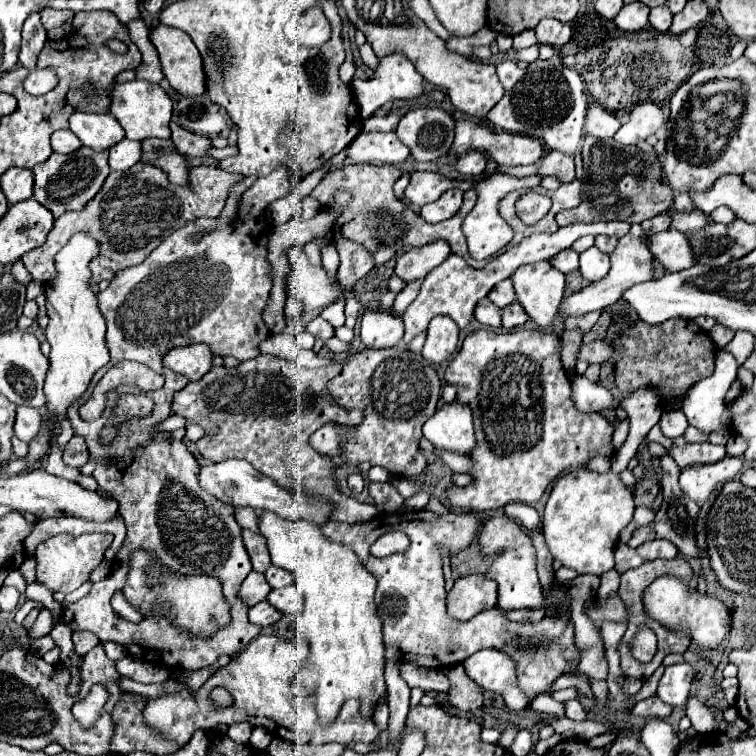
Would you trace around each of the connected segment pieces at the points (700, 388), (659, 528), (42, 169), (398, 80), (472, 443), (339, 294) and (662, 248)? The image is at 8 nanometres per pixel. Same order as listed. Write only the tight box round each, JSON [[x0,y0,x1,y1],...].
[[681,350,739,434],[629,454,699,558],[33,146,109,218],[351,54,425,118],[423,402,477,456],[287,246,347,310],[647,230,697,272]]

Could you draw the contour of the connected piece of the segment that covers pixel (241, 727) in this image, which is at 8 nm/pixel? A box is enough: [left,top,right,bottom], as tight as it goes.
[227,722,253,746]

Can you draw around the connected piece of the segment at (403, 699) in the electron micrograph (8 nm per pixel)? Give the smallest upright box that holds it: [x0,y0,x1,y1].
[385,660,409,734]

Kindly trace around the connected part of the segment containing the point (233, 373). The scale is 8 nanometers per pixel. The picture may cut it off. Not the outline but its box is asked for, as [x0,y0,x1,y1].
[173,354,379,524]

